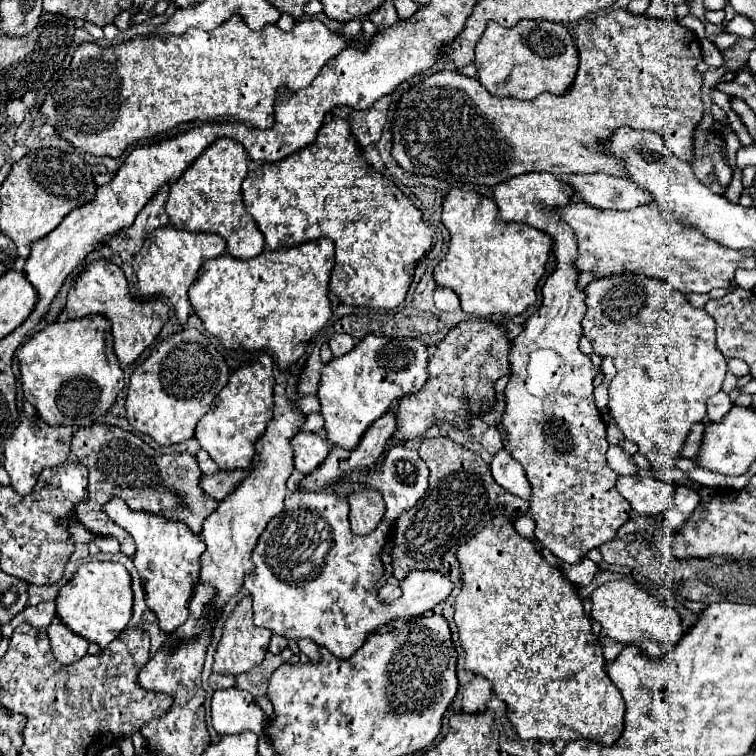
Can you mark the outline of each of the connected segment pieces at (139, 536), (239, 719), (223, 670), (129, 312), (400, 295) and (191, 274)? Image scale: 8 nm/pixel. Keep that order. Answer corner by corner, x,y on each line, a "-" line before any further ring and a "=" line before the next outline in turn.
116,496
104,506
104,514
132,534
136,542
136,554
132,556
132,562
144,584
146,606
156,614
162,632
176,632
176,628
188,618
188,602
198,578
198,560
204,552
204,542
182,522
172,522
156,514
130,510
=
216,690
212,696
212,726
222,736
246,730
264,736
268,716
256,704
254,696
248,696
244,690
=
246,596
240,600
240,604
234,608
232,616
224,624
224,636
214,652
214,674
224,674
224,676
238,676
248,672
252,666
260,664
264,660
264,654
268,652
268,642
272,638
272,632
258,628
252,624
252,598
=
96,260
86,266
86,270
76,280
74,288
68,294
66,302
68,316
72,320
84,318
88,314
102,314
112,322
112,336
114,336
114,352
122,366
136,362
136,358
156,340
162,326
168,322
168,306
162,300
136,300
128,292
128,282
124,272
108,262
=
334,118
318,130
312,144
296,150
284,160
264,162
254,168
242,182
244,206
252,214
256,226
266,238
270,250
294,248
316,238
330,238
336,244
336,264
330,276
330,292
348,306
366,308
396,308
404,302
412,282
416,264
432,248
432,230
424,224
420,210
402,190
380,172
376,172
362,156
350,124
=
162,226
148,234
142,250
134,256
134,276
138,284
138,294
168,296
170,304
176,310
176,318
184,324
192,312
188,300
188,288
196,280
198,270
206,260
212,260
226,252
226,242
218,234
196,234
188,230
178,230
174,226

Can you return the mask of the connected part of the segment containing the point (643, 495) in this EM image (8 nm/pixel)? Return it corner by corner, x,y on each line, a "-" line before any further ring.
620,476
616,490
630,502
638,516
658,516
674,502
674,486
658,478

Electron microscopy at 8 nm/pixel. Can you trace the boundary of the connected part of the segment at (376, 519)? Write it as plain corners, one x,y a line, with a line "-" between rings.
372,490
354,492
352,498
348,498
348,502
350,502
352,532
356,536
366,536
366,534
374,532
386,512
380,492
372,492

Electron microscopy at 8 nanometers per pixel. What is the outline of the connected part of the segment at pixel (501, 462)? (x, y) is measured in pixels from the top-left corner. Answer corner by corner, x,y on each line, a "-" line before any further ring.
500,450
492,464
490,464
490,470
492,470
492,476
494,480
510,494
514,496
520,496
524,500
530,498
530,484
526,480
526,474
522,470
522,466
512,460
512,456
506,452
506,450

